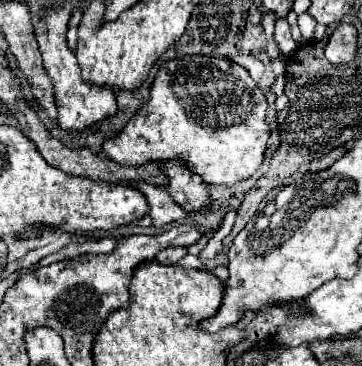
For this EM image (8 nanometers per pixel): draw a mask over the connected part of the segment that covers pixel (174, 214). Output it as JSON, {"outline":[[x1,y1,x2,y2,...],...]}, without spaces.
{"outline":[[132,184,132,186,138,188,146,196,146,200,150,204,150,218,152,218,152,224,156,228,188,216,182,210,182,206,178,206,164,188,158,188,158,186,152,186,152,184,140,184,140,186]]}

